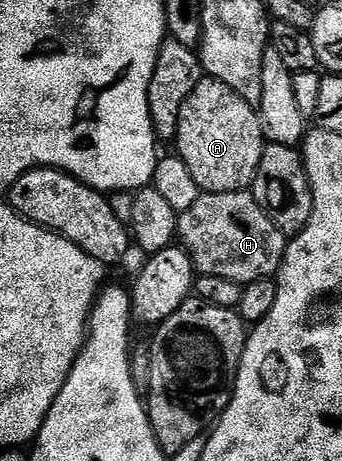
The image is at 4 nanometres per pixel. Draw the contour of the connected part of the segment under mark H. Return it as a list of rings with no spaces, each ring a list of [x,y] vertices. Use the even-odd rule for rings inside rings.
[[[252,190],[202,193],[191,209],[177,216],[177,239],[191,257],[197,275],[227,277],[242,285],[273,279],[281,270],[287,236],[263,213]]]

